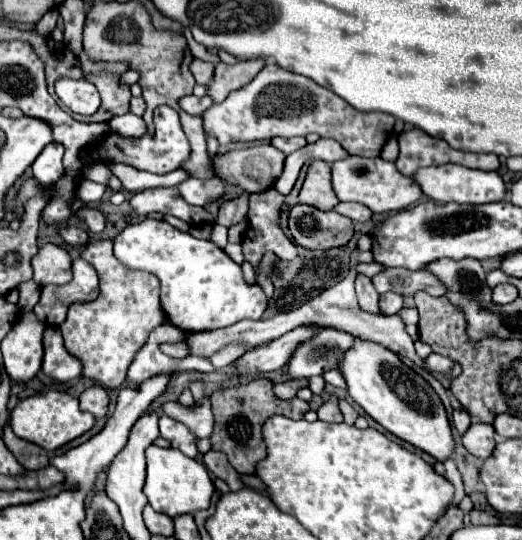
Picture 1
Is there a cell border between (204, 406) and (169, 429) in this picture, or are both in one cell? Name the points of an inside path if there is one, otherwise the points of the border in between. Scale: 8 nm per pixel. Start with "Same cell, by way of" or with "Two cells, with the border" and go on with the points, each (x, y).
Two cells, with the border (161, 414), (167, 415), (169, 418), (186, 425), (198, 439)

